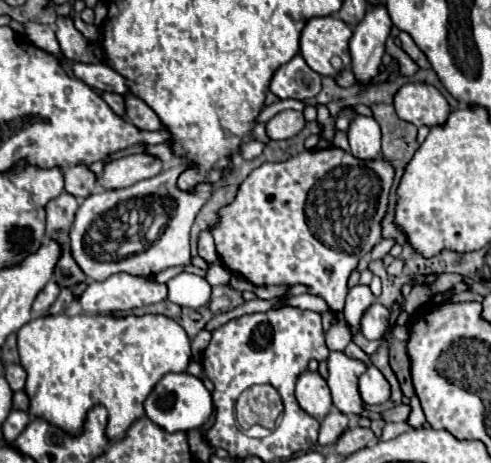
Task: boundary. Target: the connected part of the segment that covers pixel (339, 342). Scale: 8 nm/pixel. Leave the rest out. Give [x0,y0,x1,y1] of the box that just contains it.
[326,313,352,351]

